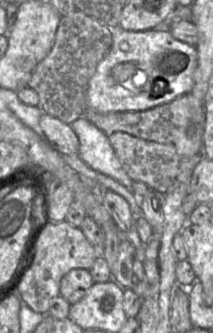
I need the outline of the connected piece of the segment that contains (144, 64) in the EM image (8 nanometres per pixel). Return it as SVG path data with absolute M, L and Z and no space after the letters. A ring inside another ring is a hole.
M118 26L112 29L112 46L90 78L86 93L86 108L98 113L145 111L190 93L197 68L197 50L194 46L175 39L168 30L127 31ZM137 70L147 75L145 85L136 87L132 78Z

